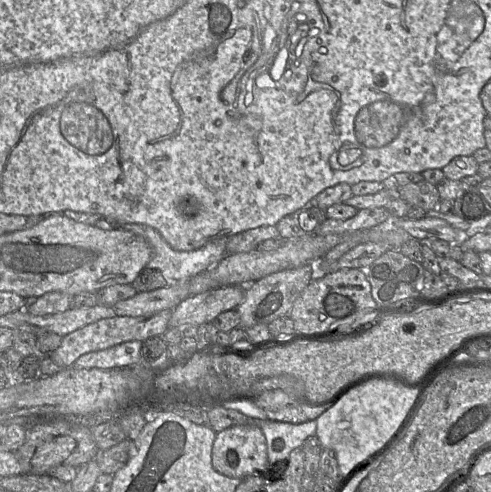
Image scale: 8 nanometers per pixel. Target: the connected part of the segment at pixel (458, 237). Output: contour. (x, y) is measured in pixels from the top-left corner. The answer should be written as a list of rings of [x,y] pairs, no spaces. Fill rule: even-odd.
[[[425,217],[418,220],[399,218],[397,227],[418,240],[439,238],[449,243],[459,243],[468,239],[467,233],[453,228],[447,221],[436,217]]]

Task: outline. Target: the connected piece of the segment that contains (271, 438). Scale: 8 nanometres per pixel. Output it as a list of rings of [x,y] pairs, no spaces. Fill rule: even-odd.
[[[262,420],[262,432],[266,438],[267,456],[272,466],[271,476],[281,474],[281,464],[286,463],[292,450],[301,447],[310,436],[316,435],[316,420],[293,424]]]

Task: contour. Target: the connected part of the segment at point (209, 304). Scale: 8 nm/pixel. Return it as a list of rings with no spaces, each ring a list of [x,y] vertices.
[[[229,285],[188,297],[172,309],[168,328],[212,322],[220,313],[238,307],[246,286]]]

